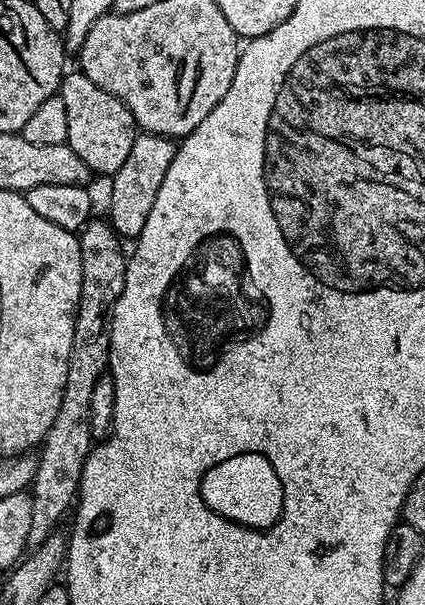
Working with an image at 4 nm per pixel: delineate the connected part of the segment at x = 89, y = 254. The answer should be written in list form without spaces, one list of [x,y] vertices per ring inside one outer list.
[[[92,219],[78,233],[81,246],[81,298],[75,311],[73,326],[73,350],[69,350],[69,374],[65,374],[65,390],[61,398],[61,410],[53,418],[47,437],[37,452],[39,465],[30,493],[33,502],[32,528],[29,530],[29,546],[39,547],[59,526],[65,512],[73,508],[79,495],[79,483],[83,481],[83,467],[90,454],[93,441],[89,430],[89,401],[97,378],[109,368],[109,317],[111,307],[123,293],[128,257],[123,256],[124,241],[115,233],[110,223]]]

